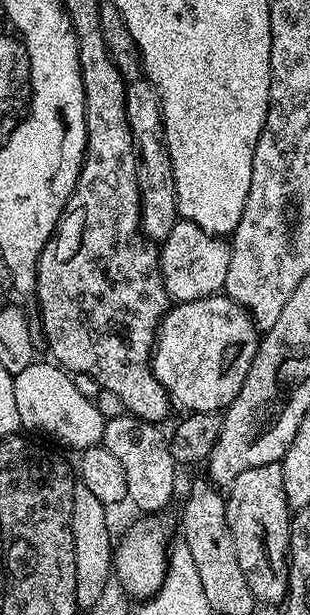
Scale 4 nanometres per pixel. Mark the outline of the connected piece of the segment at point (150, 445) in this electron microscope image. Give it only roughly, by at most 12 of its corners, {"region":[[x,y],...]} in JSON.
{"region":[[133,415],[101,440],[124,466],[129,504],[161,514],[174,497],[167,434]]}

